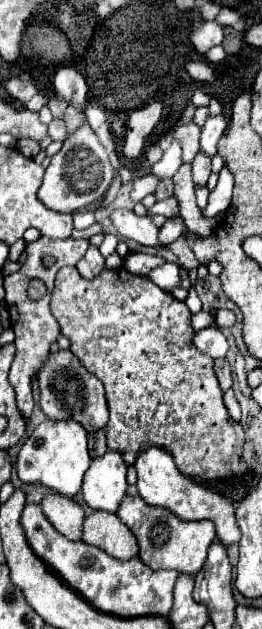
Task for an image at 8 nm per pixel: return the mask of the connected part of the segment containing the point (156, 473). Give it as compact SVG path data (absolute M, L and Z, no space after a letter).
M149 447L143 453L139 453L137 461L135 461L135 469L137 469L137 487L139 487L139 495L145 503L155 505L155 507L165 507L169 509L173 515L177 515L181 521L201 521L201 519L209 519L215 523L215 531L217 531L217 539L227 547L231 543L239 543L241 535L239 535L239 527L235 521L235 507L233 503L219 495L217 491L191 481L189 477L181 475L179 469L173 463L173 457L159 447Z

